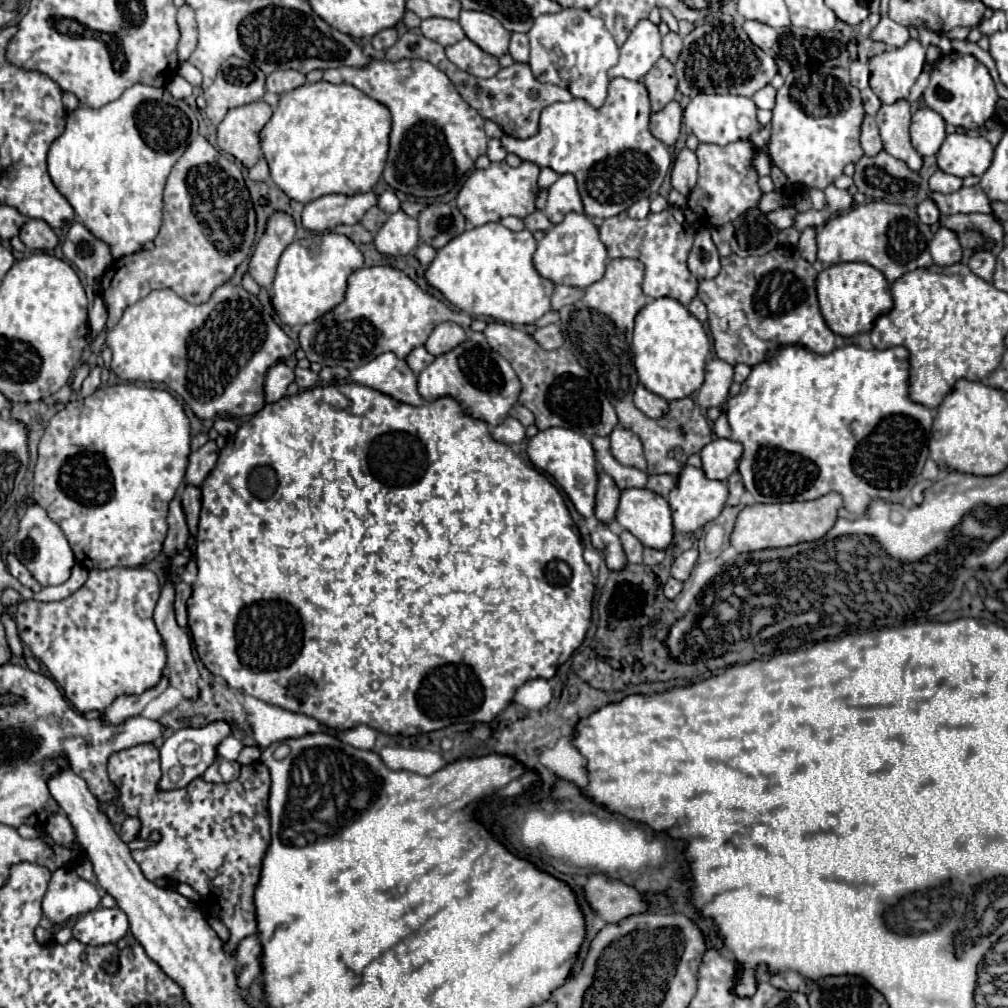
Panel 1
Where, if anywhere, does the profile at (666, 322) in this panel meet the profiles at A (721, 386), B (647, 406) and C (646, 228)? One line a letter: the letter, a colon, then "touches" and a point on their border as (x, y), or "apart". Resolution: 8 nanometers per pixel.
A: touches (703, 380)
B: touches (653, 392)
C: touches (670, 298)

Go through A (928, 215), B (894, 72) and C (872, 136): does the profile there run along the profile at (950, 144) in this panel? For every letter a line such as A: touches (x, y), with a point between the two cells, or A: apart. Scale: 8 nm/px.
A: apart
B: apart
C: apart

